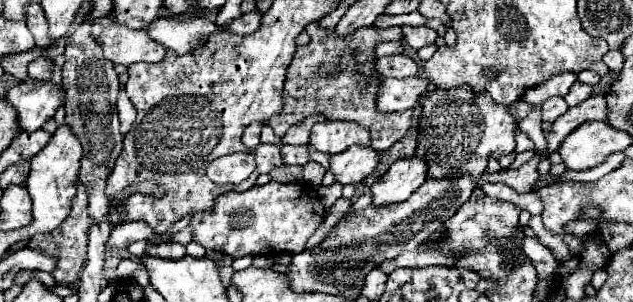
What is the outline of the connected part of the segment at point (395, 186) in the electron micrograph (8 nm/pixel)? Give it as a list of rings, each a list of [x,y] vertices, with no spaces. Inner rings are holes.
[[[408,157],[392,163],[390,169],[370,185],[372,207],[402,203],[426,181],[426,169],[426,161],[418,157]]]

